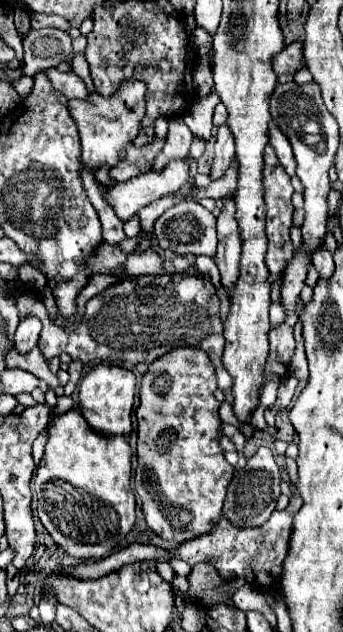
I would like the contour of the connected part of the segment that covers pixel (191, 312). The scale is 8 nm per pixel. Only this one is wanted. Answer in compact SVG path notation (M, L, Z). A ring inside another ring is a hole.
M139 275L135 279L123 279L95 295L85 309L83 321L77 329L57 327L49 321L45 305L31 293L17 297L19 317L35 315L43 323L39 347L45 355L67 353L81 363L97 361L125 361L151 365L161 355L177 347L203 349L217 367L217 379L223 381L223 327L219 317L219 299L215 287L203 277L205 287L193 291L193 281L185 275Z

